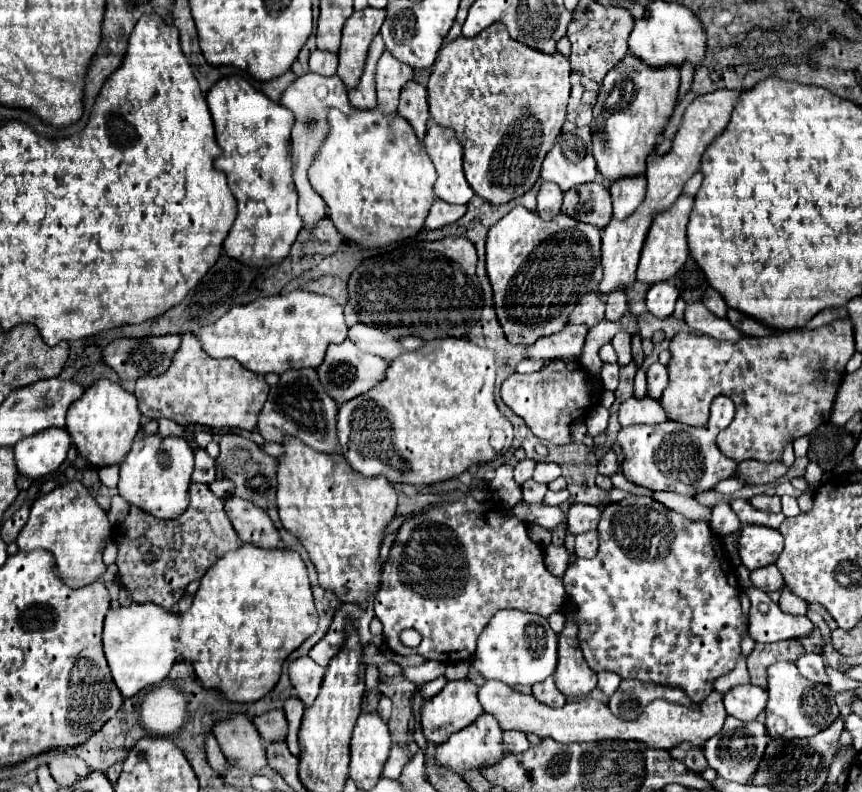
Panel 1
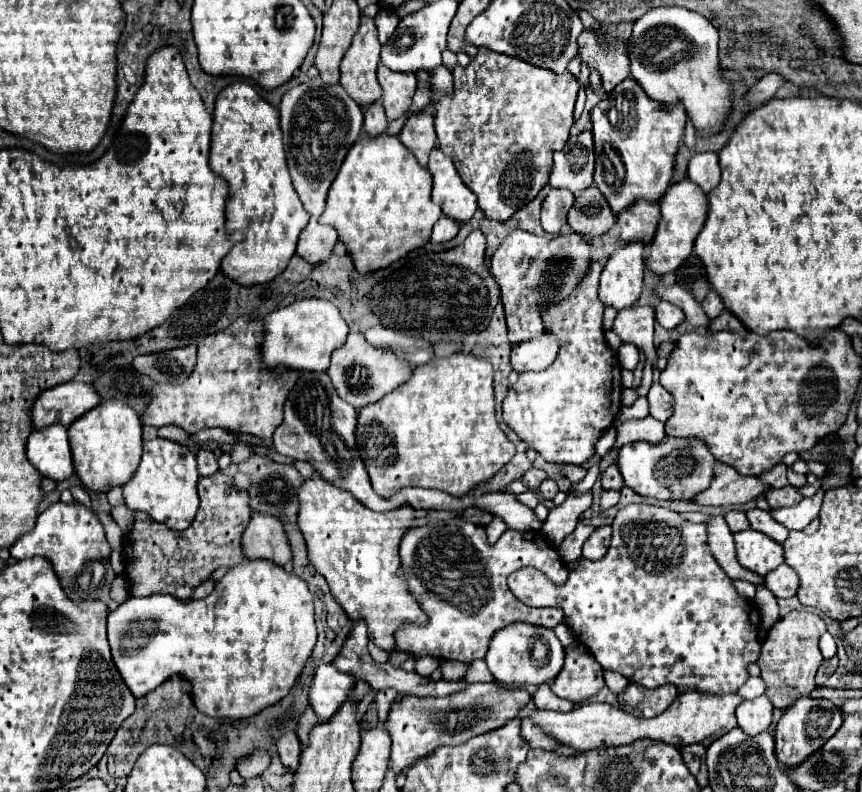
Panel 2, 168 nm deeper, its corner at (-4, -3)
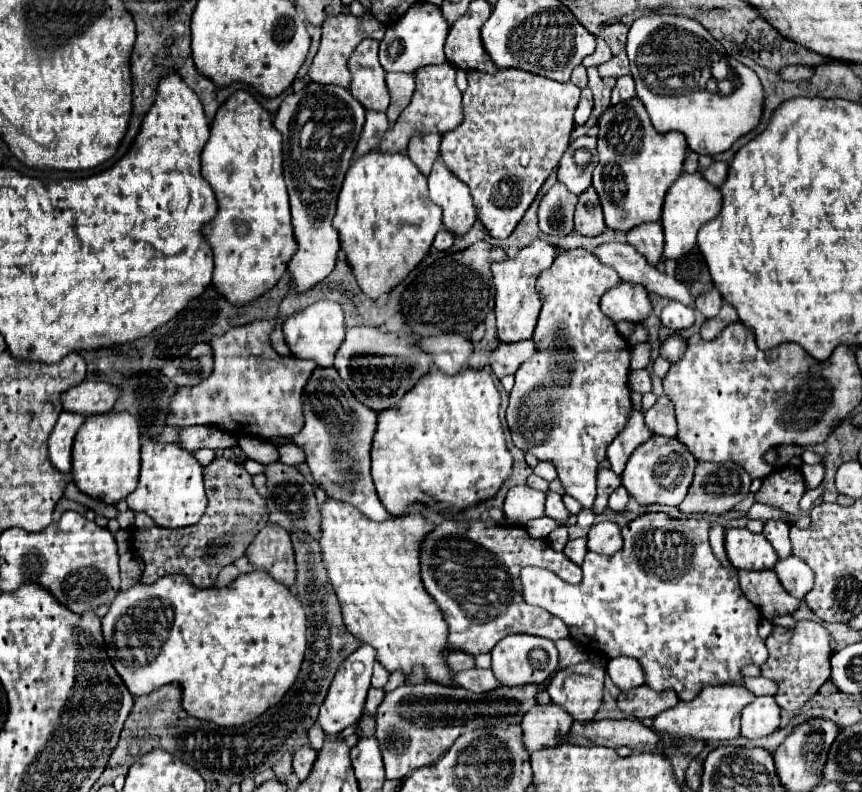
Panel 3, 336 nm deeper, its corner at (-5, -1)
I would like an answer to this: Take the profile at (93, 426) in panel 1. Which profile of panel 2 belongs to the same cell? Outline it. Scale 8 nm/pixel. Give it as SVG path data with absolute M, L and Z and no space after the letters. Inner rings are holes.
M101 400L69 426L69 442L81 482L95 492L107 492L113 486L123 486L141 462L141 420L125 402Z

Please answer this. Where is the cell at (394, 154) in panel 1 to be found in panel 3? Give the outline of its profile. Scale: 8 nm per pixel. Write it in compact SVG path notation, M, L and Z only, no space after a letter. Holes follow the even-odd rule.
M372 150L354 160L346 172L332 224L340 232L342 250L346 252L346 260L356 276L358 286L370 300L378 302L378 298L396 288L408 276L408 272L422 262L436 232L442 228L442 208L428 198L426 176L414 166L408 154L384 154L380 150Z

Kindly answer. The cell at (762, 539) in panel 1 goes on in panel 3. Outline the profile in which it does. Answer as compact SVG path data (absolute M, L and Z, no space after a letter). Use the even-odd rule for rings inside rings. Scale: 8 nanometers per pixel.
M728 528L724 534L724 550L736 570L766 570L778 562L776 550L764 534L754 534L748 528Z

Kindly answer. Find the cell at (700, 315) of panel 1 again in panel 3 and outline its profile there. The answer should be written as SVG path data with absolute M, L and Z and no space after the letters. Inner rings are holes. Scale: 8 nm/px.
M624 238L604 242L592 254L596 258L600 258L602 264L612 266L624 282L642 284L648 292L656 292L660 296L682 302L686 306L694 304L690 290L682 282L678 282L676 278L662 274L654 266L650 266L646 262L646 258Z

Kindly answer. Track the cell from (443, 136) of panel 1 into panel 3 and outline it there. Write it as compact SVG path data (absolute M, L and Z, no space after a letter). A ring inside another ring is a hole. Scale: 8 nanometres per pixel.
M436 160L428 176L430 200L444 210L444 228L454 236L466 234L476 222L476 210L472 204L470 188L460 182L444 164Z

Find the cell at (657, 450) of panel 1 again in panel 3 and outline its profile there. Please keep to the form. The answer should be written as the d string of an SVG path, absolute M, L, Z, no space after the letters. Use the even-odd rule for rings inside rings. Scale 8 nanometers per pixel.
M652 436L648 442L636 448L634 454L630 456L626 470L622 474L622 486L642 506L648 506L648 504L676 506L684 500L692 484L694 468L696 468L696 458L676 438Z

